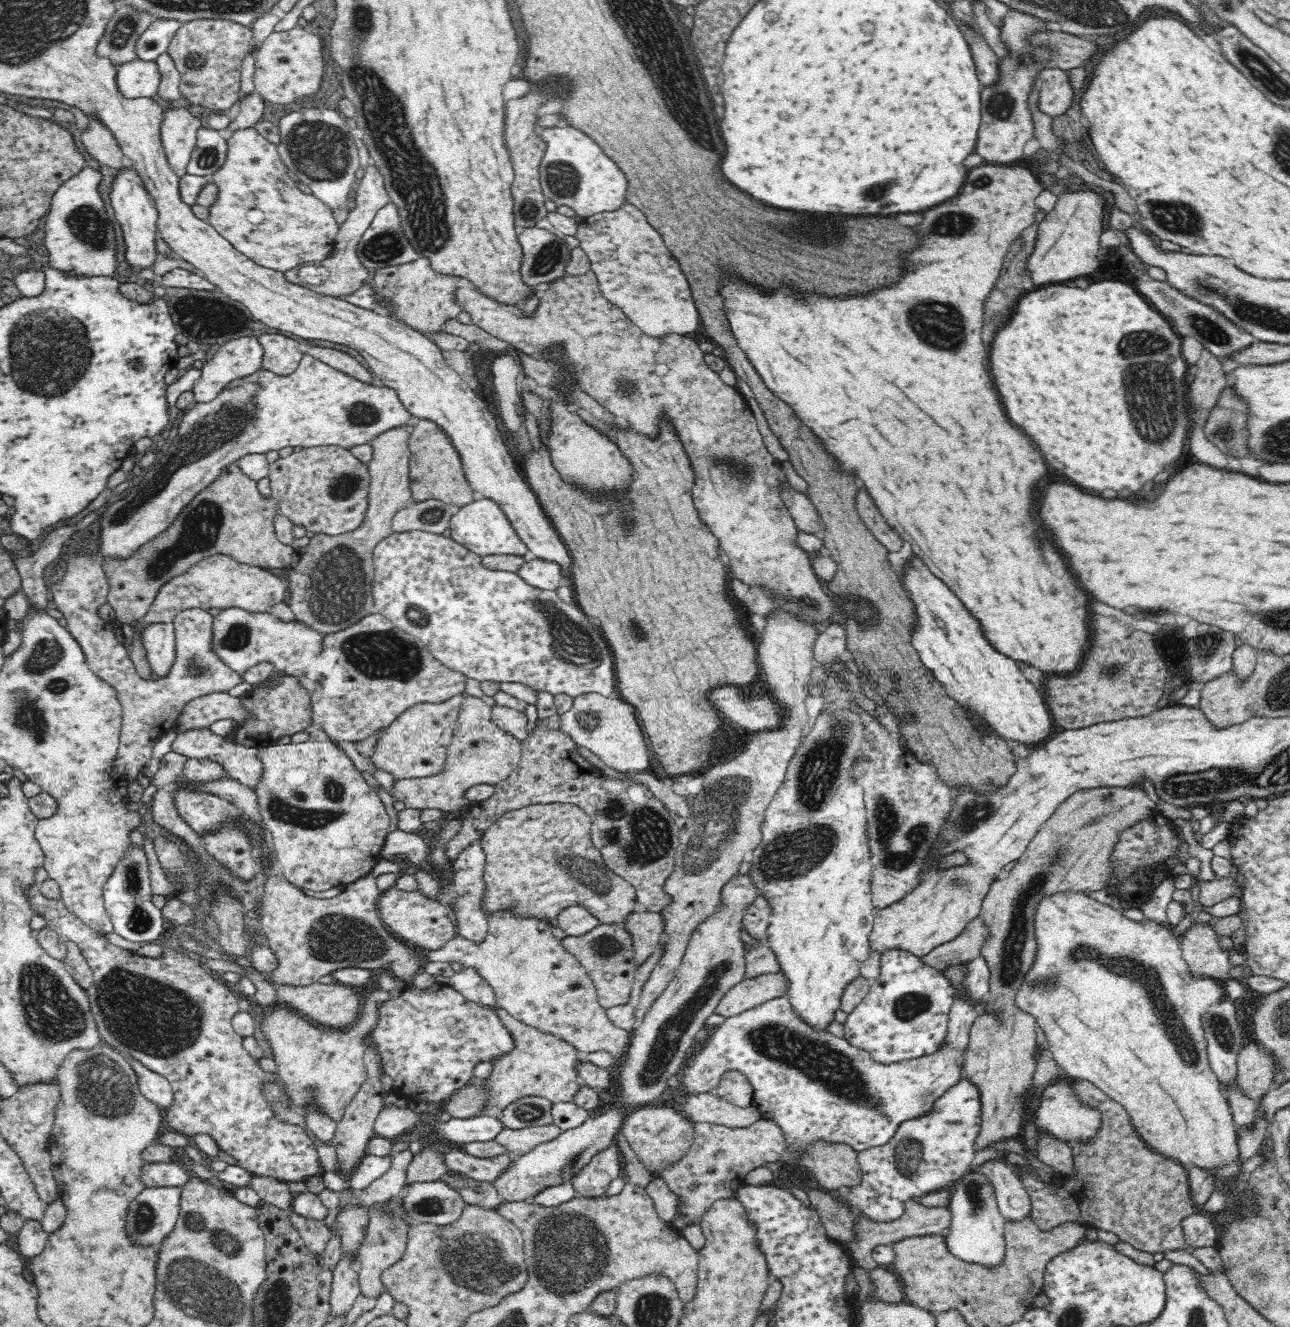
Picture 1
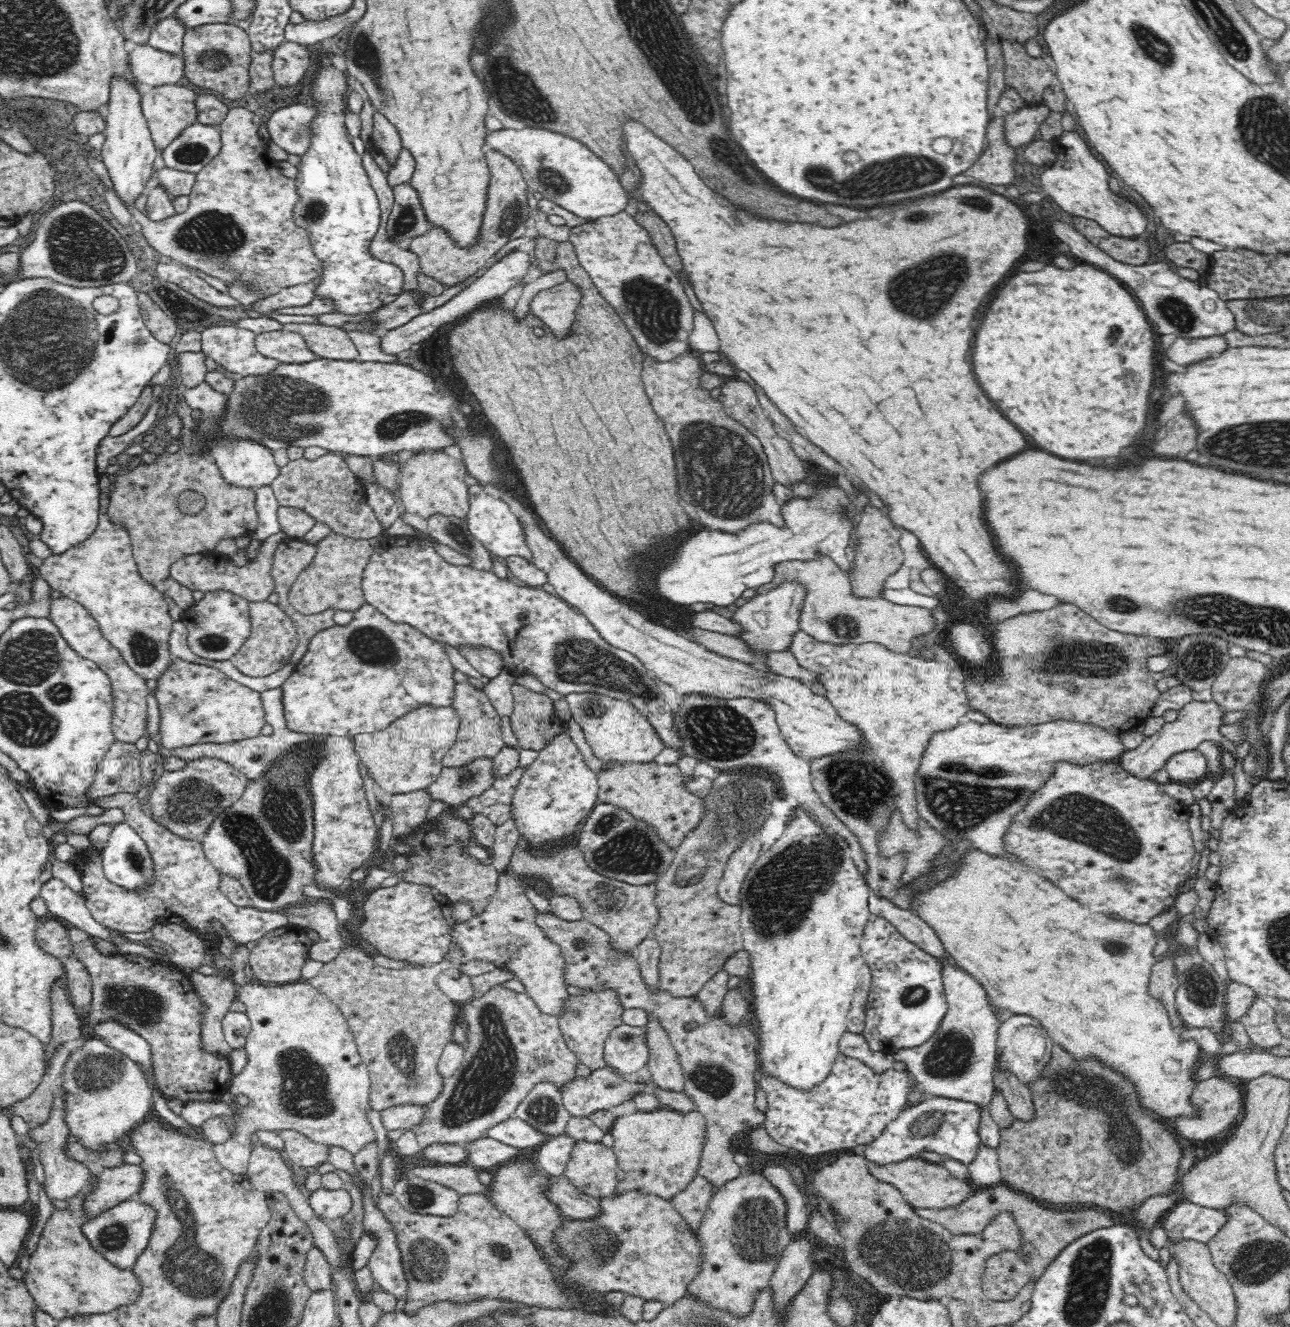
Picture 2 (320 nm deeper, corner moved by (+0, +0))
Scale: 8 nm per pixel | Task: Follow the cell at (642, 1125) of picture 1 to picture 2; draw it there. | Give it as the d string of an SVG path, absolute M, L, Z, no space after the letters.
M665 1107L654 1112L639 1110L616 1118L610 1133L614 1139L612 1150L617 1158L617 1184L613 1196L636 1191L670 1201L699 1175L707 1126L697 1110L690 1114Z

